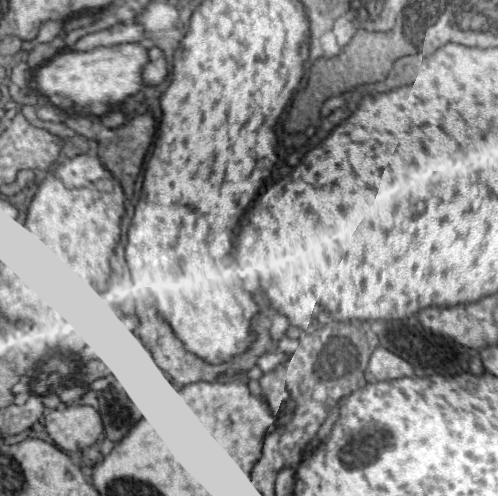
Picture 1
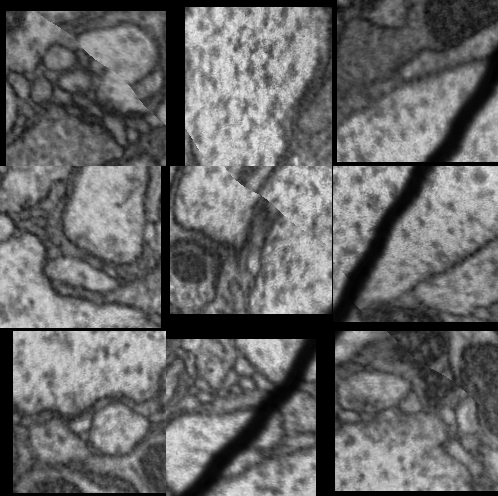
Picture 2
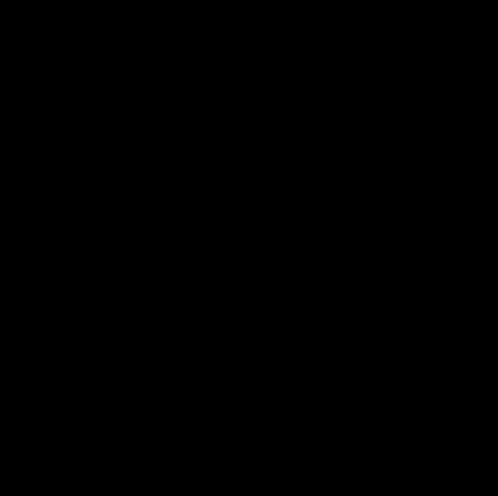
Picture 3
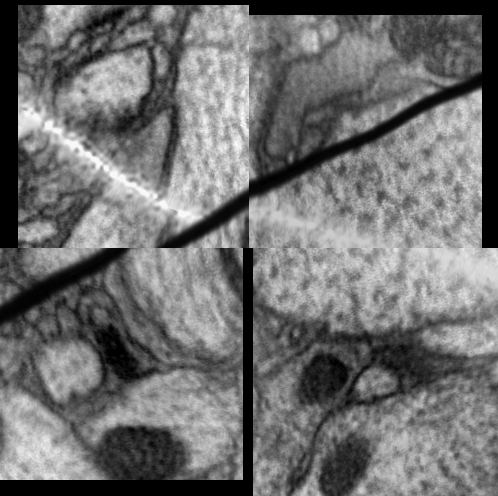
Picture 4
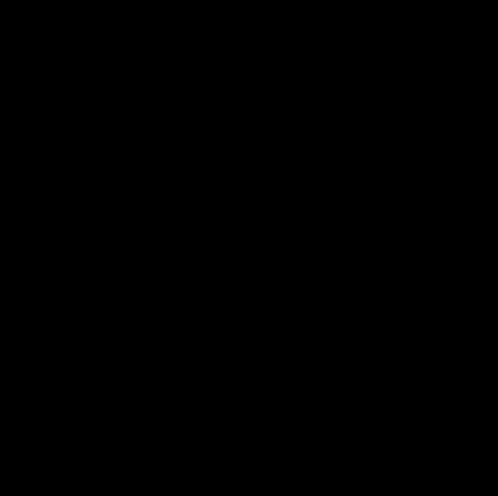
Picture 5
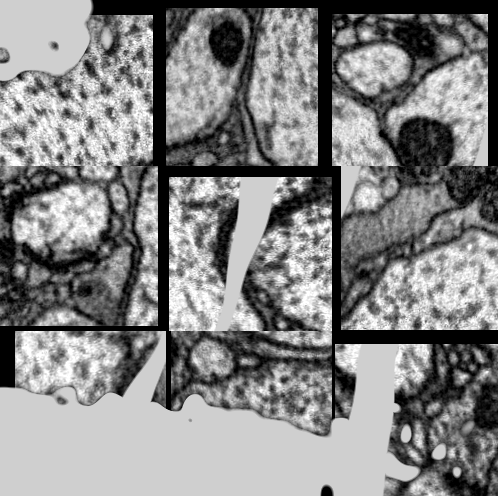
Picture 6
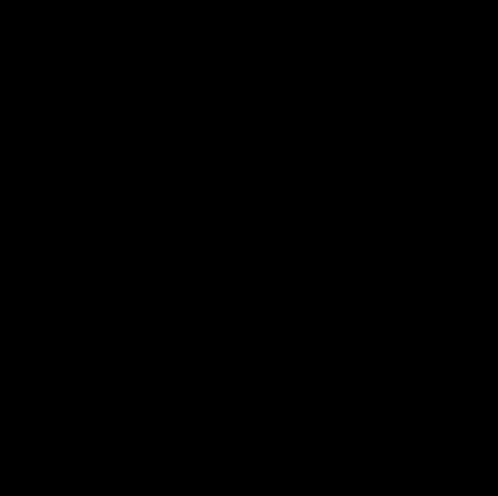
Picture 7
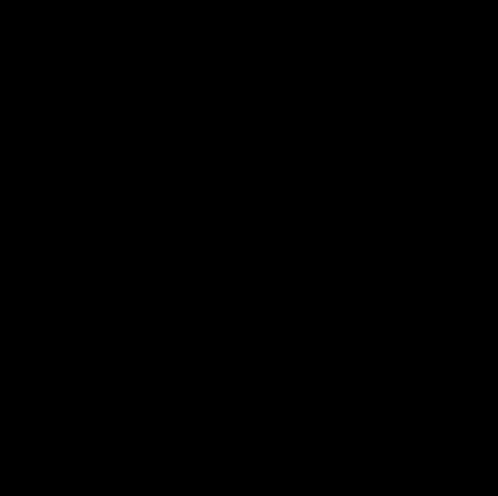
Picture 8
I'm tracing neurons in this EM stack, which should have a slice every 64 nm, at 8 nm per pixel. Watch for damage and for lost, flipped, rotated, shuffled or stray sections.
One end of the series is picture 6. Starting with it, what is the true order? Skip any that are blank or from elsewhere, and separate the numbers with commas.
6, 4, 1, 2

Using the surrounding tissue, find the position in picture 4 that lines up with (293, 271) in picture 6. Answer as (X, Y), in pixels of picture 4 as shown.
(275, 256)

